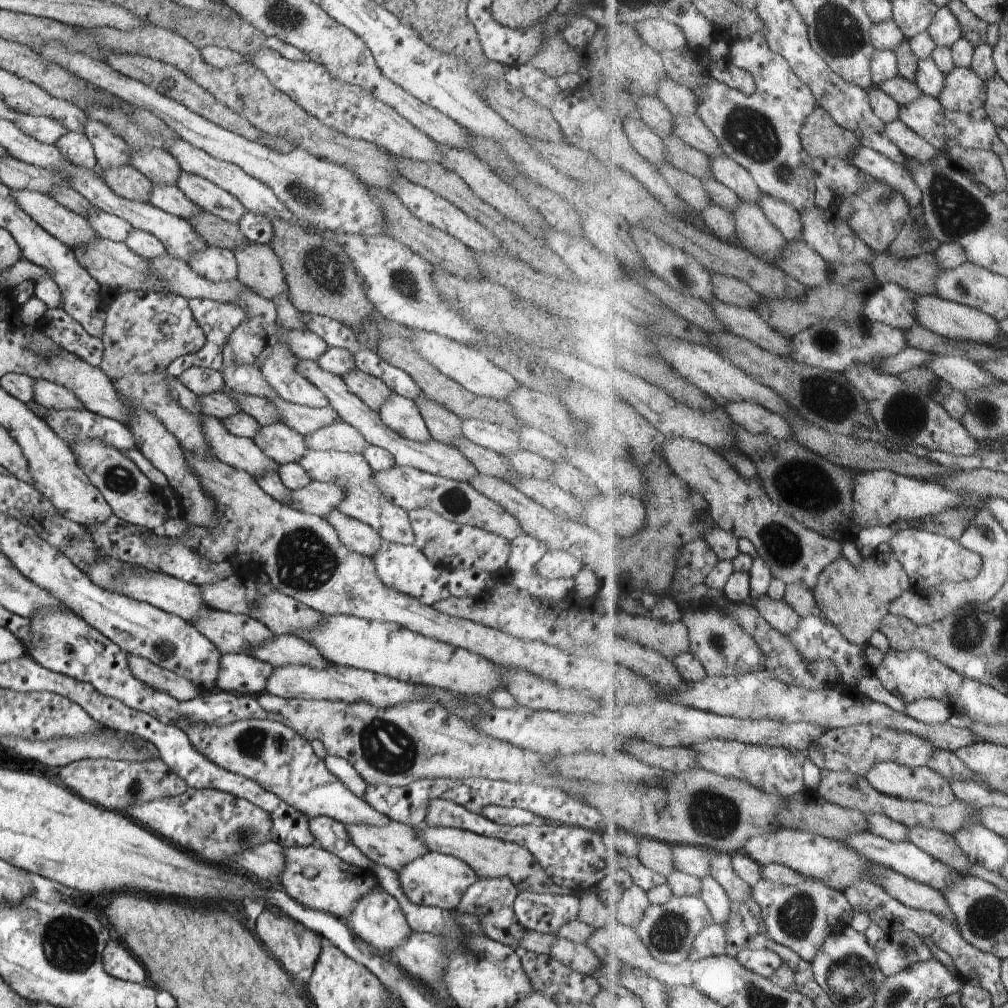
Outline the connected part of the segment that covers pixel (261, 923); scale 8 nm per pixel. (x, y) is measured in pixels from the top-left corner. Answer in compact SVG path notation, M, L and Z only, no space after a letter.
M267 908L260 914L254 930L256 930L258 940L266 946L266 950L272 956L276 956L282 962L288 974L298 974L304 968L313 968L325 942L318 932L306 928L304 924L294 920L288 914L274 914Z

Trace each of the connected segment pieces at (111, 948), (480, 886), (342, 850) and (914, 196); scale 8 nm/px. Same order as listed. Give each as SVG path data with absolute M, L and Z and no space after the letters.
M109 939L102 962L104 970L114 978L136 984L142 984L146 980L145 966L120 940Z
M478 878L465 891L456 910L461 914L475 915L479 919L480 927L487 938L518 950L519 940L526 932L526 928L517 922L513 912L513 903L518 894L519 891L510 878Z
M320 815L309 819L309 826L310 832L316 838L316 844L324 850L336 854L344 862L364 870L372 870L376 866L366 854L362 854L360 848L350 842L348 830L342 822L326 815Z
M864 146L863 150L857 151L856 159L852 159L862 171L873 175L884 183L889 183L897 190L900 190L912 202L914 208L922 205L922 188L920 184L912 178L912 172L906 166L899 164L889 155L880 153L874 148Z

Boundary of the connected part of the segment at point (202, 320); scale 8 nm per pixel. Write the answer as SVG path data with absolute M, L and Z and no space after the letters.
M190 299L187 304L191 311L194 321L202 330L205 337L205 344L201 350L196 353L191 353L177 360L174 360L165 371L168 376L178 378L183 371L191 367L212 368L216 371L223 370L223 349L227 344L227 339L234 333L234 330L243 322L248 320L247 313L242 306L235 303L220 303L219 301L212 301L211 299Z

